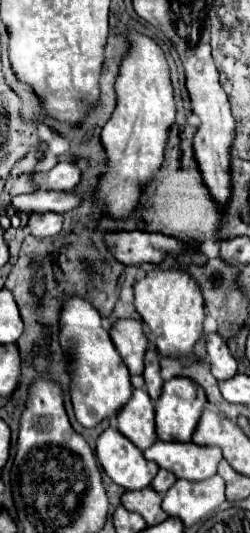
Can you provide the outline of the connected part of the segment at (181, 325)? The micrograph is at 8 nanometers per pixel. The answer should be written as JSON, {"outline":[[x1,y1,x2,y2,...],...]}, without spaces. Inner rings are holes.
{"outline":[[156,268,154,272,146,274,142,280,138,280,134,284,134,298,136,298,134,304,136,304,136,310,138,310,140,318,156,334,156,348,162,356,184,358,184,356,192,354,194,344,202,338,202,332,204,332,204,298,202,298,202,292,200,292,198,284,194,282,194,278,190,274]]}

